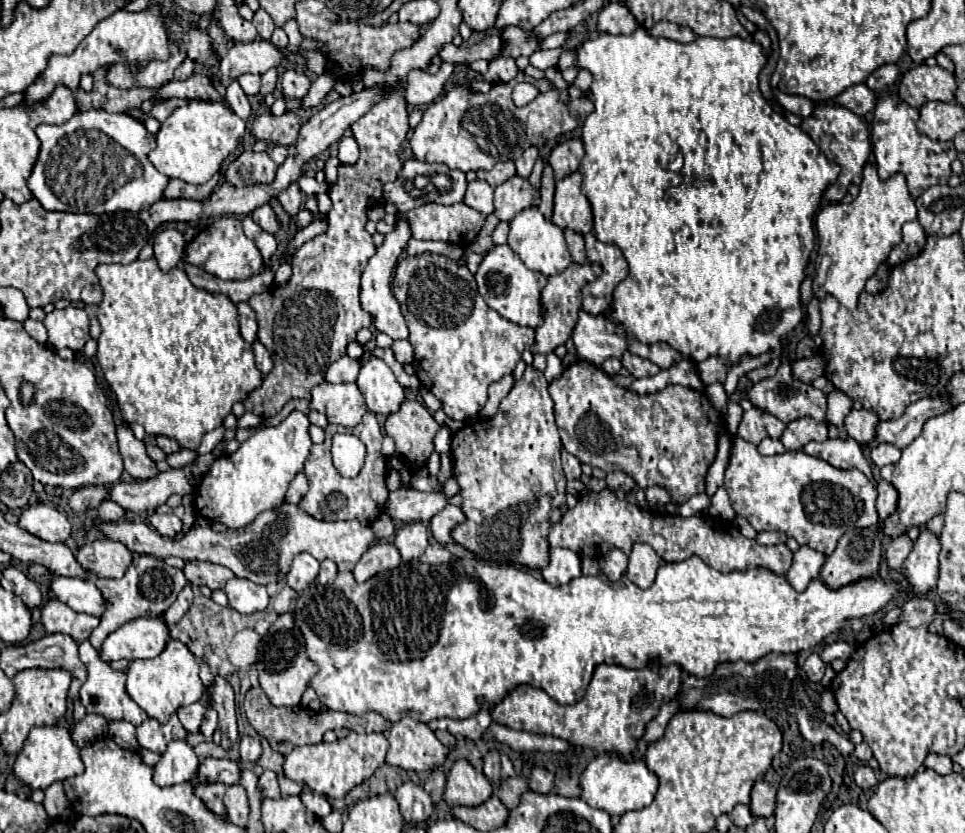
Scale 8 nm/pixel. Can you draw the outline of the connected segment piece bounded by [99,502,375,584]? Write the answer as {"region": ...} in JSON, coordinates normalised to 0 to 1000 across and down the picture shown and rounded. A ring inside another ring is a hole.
{"region":[[[291,605],[287,612],[270,615],[262,629],[258,629],[252,636],[233,636],[233,639],[221,639],[215,634],[200,634],[196,641],[192,641],[188,648],[169,646],[165,639],[154,634],[152,629],[105,629],[103,636],[117,646],[127,651],[136,663],[140,665],[154,665],[161,670],[175,670],[185,667],[190,672],[210,672],[229,677],[246,689],[246,694],[256,694],[264,701],[281,701],[289,699],[291,689],[295,691],[302,682],[304,670],[310,663],[320,663],[328,672],[345,672],[353,684],[364,684],[366,677],[376,667],[376,663],[382,658],[382,653],[389,648],[387,636],[382,631],[370,629],[370,624],[364,627],[335,627],[324,624],[324,619],[312,615],[306,605]]]}

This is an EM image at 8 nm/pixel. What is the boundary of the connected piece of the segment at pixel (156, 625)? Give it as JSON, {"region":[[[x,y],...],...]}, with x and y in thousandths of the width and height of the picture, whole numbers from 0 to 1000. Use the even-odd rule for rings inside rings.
{"region":[[[142,742],[134,749],[127,749],[107,768],[103,790],[107,795],[119,795],[127,790],[161,790],[169,783],[173,771],[175,756],[167,742]]]}

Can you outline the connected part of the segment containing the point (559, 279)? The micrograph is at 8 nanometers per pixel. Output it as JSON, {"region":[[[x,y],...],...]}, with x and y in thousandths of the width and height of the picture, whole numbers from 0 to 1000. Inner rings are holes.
{"region":[[[592,317],[588,324],[575,329],[569,334],[567,343],[563,346],[561,363],[563,363],[563,389],[554,396],[556,406],[552,413],[552,425],[563,425],[567,427],[573,423],[577,415],[585,413],[588,406],[592,403],[596,389],[598,389],[598,377],[602,372],[602,346],[623,331],[623,319],[621,317]]]}

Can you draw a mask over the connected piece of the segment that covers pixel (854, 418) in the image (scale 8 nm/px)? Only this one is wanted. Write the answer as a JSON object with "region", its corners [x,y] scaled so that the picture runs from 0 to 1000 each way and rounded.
{"region":[[[882,492],[876,499],[878,521],[884,528],[888,528],[890,533],[898,533],[901,528],[905,528],[909,507],[911,507],[909,499],[905,499],[905,495],[901,495],[901,492]]]}

